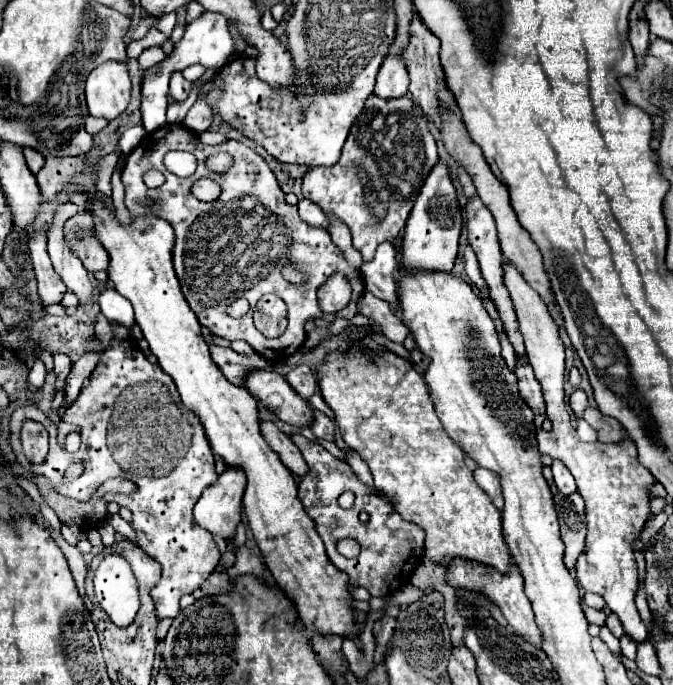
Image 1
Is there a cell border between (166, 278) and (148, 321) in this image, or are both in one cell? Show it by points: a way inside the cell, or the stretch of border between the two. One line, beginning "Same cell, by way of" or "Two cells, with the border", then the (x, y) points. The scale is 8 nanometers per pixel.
Same cell, by way of (157, 299)

